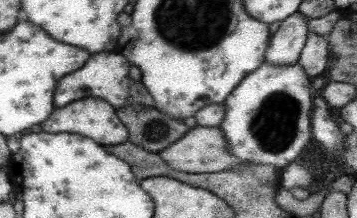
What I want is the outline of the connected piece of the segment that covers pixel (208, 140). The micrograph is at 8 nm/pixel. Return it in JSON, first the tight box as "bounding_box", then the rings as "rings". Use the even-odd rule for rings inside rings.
{"bounding_box":[158,127,250,172],"rings":[[[194,127],[158,152],[162,162],[180,172],[220,172],[238,165],[250,165],[226,152],[226,141],[218,127]]]}

